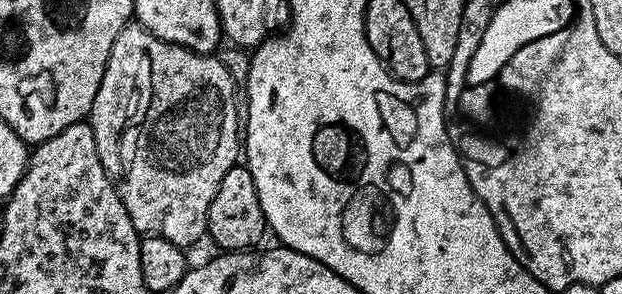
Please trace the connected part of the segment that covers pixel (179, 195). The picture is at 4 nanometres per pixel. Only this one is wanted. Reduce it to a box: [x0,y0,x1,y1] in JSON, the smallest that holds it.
[90,24,242,248]

